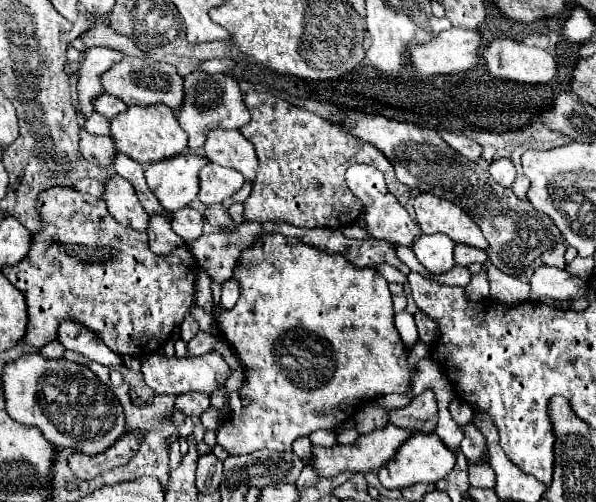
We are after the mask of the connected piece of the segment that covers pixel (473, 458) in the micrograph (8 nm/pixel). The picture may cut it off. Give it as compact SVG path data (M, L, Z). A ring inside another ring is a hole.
M467 424L463 426L465 430L465 438L459 446L459 450L465 454L465 458L471 462L471 464L483 464L487 462L487 442L483 438L483 434L473 426L473 424Z

